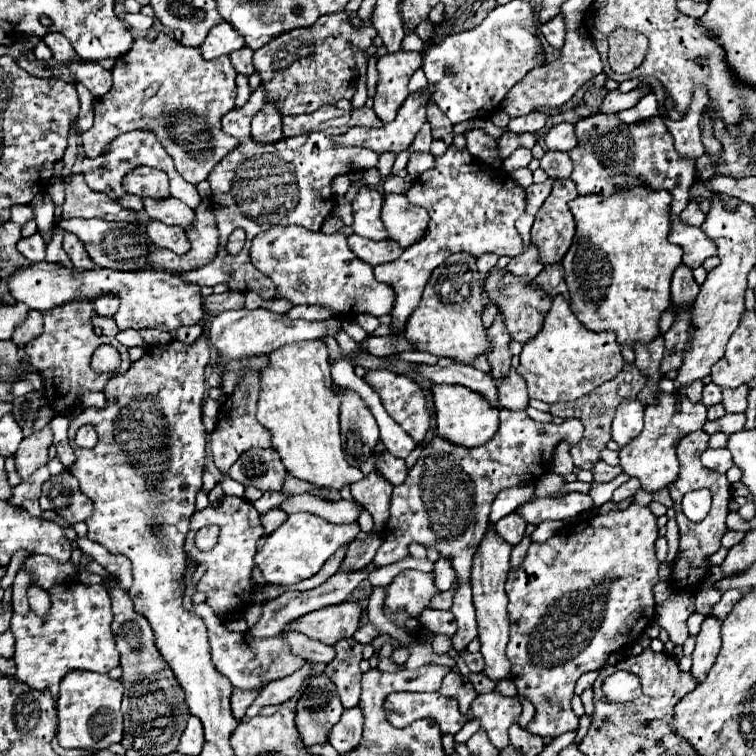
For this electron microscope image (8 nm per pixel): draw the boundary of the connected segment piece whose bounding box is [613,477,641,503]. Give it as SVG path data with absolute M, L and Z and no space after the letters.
M631 477L631 479L625 481L619 489L615 489L615 493L613 493L613 501L619 503L619 501L623 501L623 499L631 499L631 497L637 493L639 487L641 487L641 481L635 479L635 477Z

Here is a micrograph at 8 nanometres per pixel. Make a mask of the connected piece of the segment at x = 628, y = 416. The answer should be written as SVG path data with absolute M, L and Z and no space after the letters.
M637 397L621 399L617 405L613 419L613 441L617 441L621 447L641 433L643 409L645 405Z

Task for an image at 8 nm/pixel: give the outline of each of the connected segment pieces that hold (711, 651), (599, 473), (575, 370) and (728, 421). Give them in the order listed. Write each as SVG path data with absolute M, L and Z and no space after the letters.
M707 615L697 635L697 645L693 651L691 673L697 681L705 679L709 667L713 665L719 653L719 647L721 647L721 621L715 615Z
M599 461L593 467L593 475L595 475L595 483L607 483L611 479L615 479L621 473L621 467L611 467L605 461Z
M555 295L549 313L543 319L541 331L523 343L517 373L527 381L529 399L539 399L553 405L557 401L573 401L581 395L587 395L601 383L613 379L623 365L625 361L615 335L609 331L593 333L585 329L571 311L567 299Z
M725 413L723 417L719 417L715 421L707 421L703 431L709 435L717 433L717 431L731 435L733 431L741 431L743 427L745 427L745 413Z

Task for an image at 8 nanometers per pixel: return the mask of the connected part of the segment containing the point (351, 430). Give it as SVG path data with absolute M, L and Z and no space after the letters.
M349 389L341 395L341 441L345 459L351 465L361 465L379 441L379 429L371 411Z

